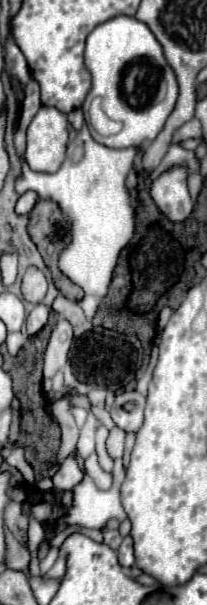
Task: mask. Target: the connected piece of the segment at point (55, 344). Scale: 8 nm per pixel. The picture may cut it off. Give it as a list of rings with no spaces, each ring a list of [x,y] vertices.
[[[58,321],[52,341],[44,353],[44,377],[52,379],[68,361],[68,345],[70,345],[70,331],[66,321]]]

